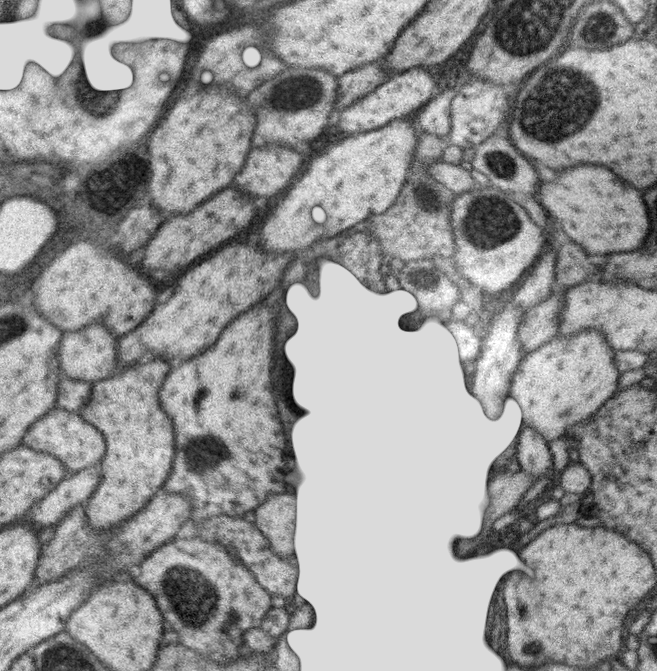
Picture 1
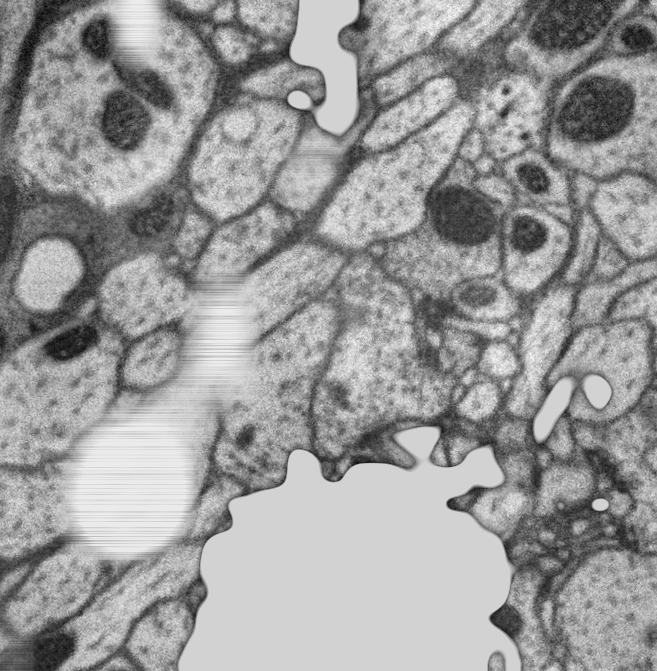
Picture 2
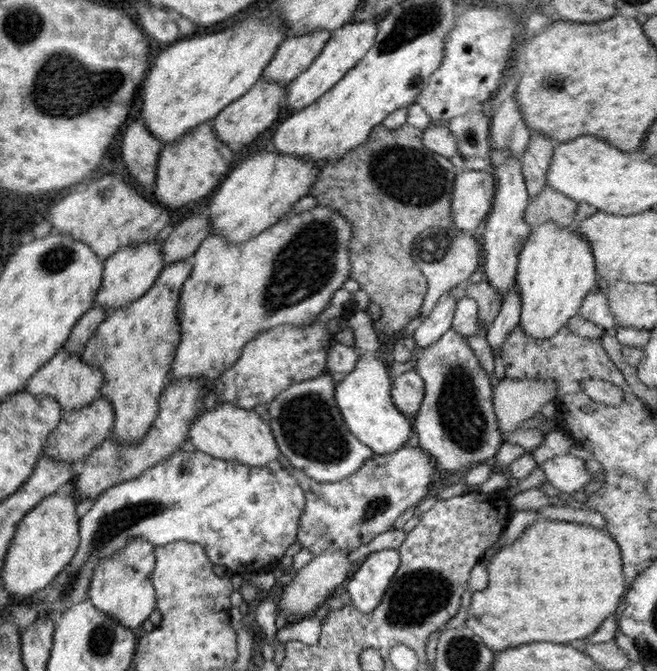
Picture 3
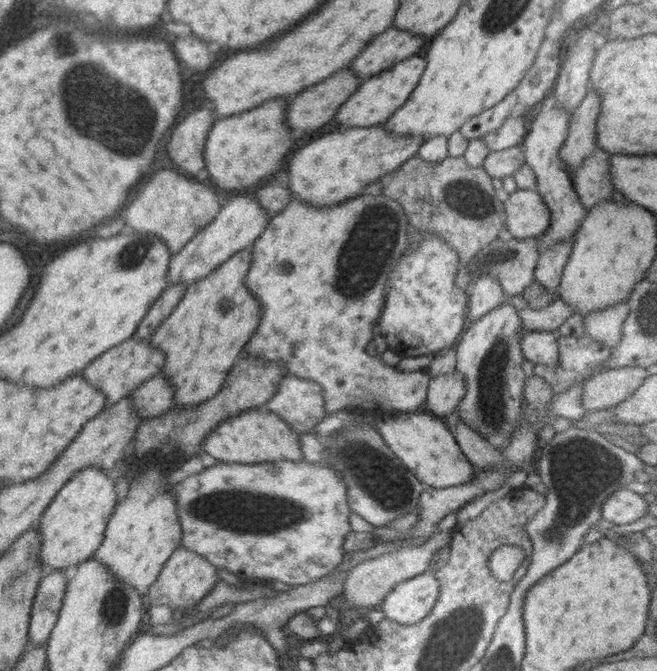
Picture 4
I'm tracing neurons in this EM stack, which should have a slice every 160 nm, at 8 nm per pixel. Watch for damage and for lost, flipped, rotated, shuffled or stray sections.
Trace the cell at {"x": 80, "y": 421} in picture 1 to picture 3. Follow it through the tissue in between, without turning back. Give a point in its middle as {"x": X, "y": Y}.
{"x": 69, "y": 380}

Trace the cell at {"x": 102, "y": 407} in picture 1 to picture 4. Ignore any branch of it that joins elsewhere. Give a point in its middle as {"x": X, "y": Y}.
{"x": 207, "y": 333}

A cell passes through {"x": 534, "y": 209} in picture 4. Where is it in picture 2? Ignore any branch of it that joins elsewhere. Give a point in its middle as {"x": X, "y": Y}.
{"x": 536, "y": 246}

